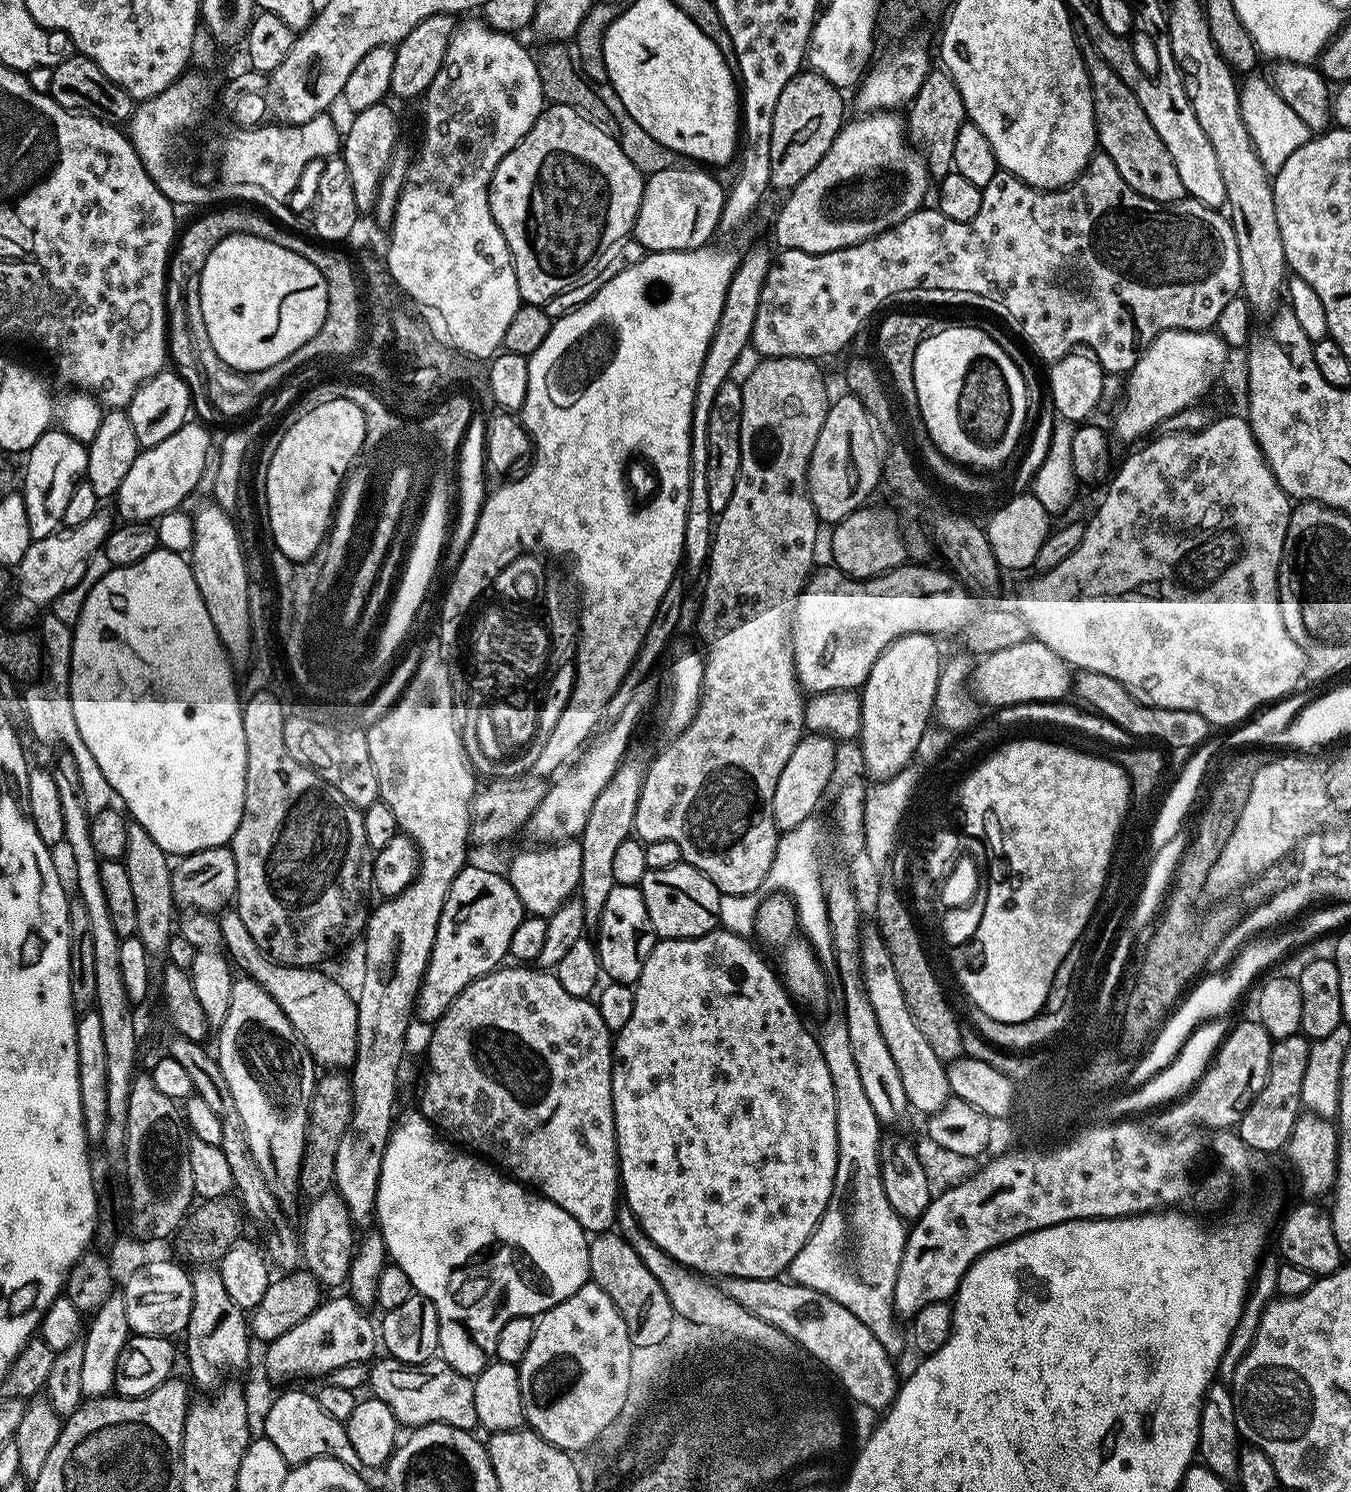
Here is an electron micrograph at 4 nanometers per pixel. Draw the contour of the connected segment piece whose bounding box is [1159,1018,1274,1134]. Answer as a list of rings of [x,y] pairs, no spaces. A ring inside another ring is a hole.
[[[1251,1019],[1231,1025],[1228,1035],[1217,1048],[1212,1063],[1204,1071],[1204,1077],[1191,1092],[1167,1105],[1159,1113],[1160,1124],[1165,1128],[1165,1133],[1180,1134],[1195,1128],[1232,1130],[1239,1125],[1242,1114],[1250,1110],[1250,1102],[1254,1102],[1266,1082],[1266,1074],[1270,1070],[1270,1050],[1274,1043],[1266,1026],[1262,1026],[1259,1019]]]

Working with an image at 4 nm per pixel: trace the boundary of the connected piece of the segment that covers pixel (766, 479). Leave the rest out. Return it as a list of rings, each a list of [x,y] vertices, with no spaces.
[[[770,356],[761,359],[760,364],[752,368],[752,373],[742,380],[742,462],[738,470],[738,482],[734,482],[734,494],[730,494],[730,502],[726,510],[715,517],[712,543],[708,554],[704,593],[700,596],[700,613],[696,616],[696,632],[704,643],[704,686],[700,690],[700,704],[692,721],[680,732],[671,737],[672,741],[664,749],[657,751],[645,774],[641,786],[641,796],[637,802],[637,812],[633,818],[635,839],[649,844],[650,842],[674,842],[678,845],[680,859],[685,864],[694,866],[718,886],[720,893],[726,896],[751,896],[759,893],[759,888],[765,887],[770,874],[770,862],[774,862],[776,844],[781,833],[774,822],[772,799],[774,786],[778,786],[778,778],[786,767],[790,754],[794,754],[794,746],[798,746],[804,731],[804,701],[800,681],[796,679],[796,663],[792,657],[792,611],[798,602],[808,577],[814,571],[812,559],[816,556],[816,527],[818,521],[816,511],[808,497],[808,463],[814,450],[814,442],[818,442],[818,430],[822,430],[822,422],[826,422],[830,395],[824,389],[824,380],[820,377],[820,368],[815,359],[807,356]]]

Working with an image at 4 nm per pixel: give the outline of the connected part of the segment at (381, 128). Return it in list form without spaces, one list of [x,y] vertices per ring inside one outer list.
[[[388,102],[369,106],[367,110],[355,113],[348,124],[348,132],[342,136],[342,155],[346,170],[350,170],[350,182],[354,186],[354,202],[361,214],[368,214],[376,207],[380,183],[388,169],[388,163],[398,151],[396,139],[400,136],[400,120]]]

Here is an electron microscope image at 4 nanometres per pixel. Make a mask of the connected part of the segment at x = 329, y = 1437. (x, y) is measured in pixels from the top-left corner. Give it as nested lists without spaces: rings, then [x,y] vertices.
[[[284,1392],[275,1397],[270,1412],[266,1417],[263,1435],[282,1453],[282,1458],[290,1466],[304,1464],[308,1460],[317,1460],[329,1456],[332,1460],[342,1462],[355,1472],[361,1471],[358,1454],[350,1446],[348,1429],[341,1421],[330,1418],[322,1406],[318,1406],[315,1395],[309,1392]]]

